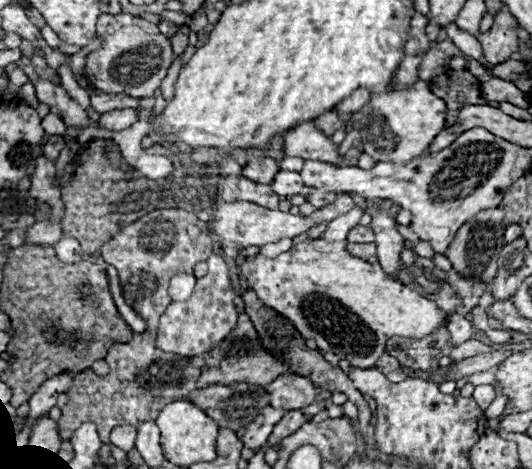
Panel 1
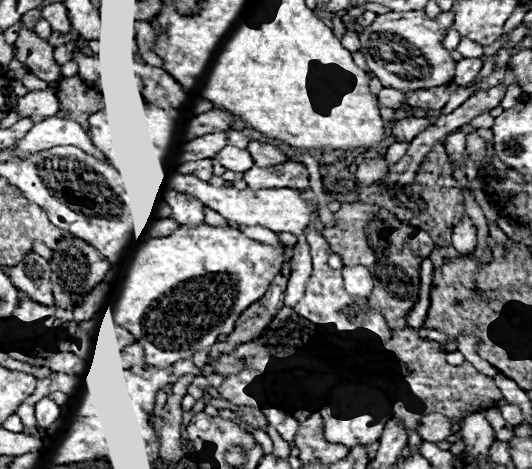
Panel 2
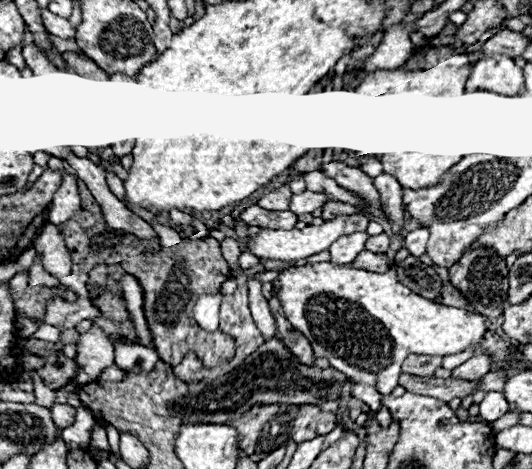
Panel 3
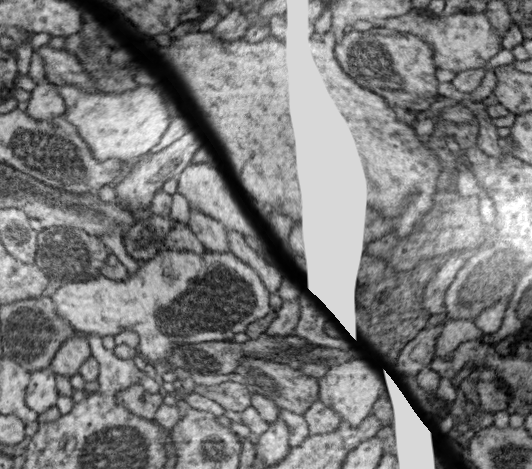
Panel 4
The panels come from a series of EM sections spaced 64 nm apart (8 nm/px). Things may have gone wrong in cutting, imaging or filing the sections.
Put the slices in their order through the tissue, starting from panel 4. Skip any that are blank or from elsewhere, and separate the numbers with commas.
4, 3, 2, 1

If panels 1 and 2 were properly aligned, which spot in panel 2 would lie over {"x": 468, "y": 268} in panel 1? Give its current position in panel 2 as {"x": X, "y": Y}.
{"x": 80, "y": 278}

